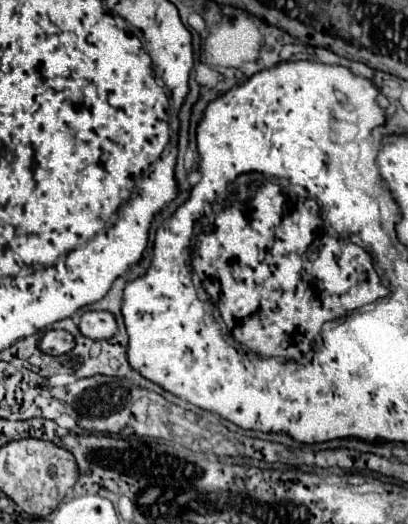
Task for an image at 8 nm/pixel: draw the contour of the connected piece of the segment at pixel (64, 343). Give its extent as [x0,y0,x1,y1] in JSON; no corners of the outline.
[38,329,74,355]

